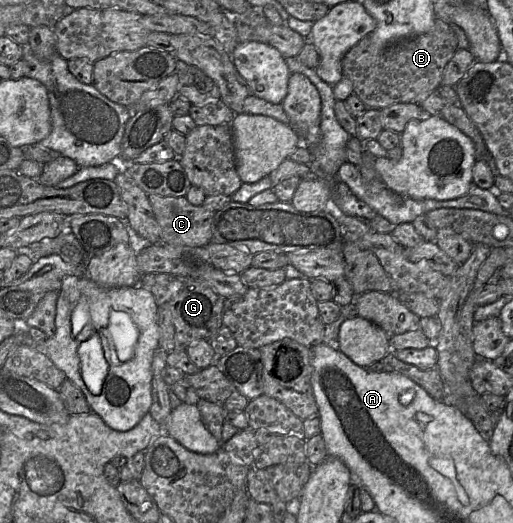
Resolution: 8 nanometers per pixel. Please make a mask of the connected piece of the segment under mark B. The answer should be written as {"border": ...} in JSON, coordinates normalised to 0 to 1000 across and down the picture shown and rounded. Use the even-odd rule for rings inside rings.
{"border":[[[850,34],[834,61],[758,90],[733,90],[719,67],[710,71],[671,107],[667,140],[684,153],[688,180],[715,207],[745,208],[774,197],[819,199],[860,163],[865,130],[891,94],[879,48]]]}

